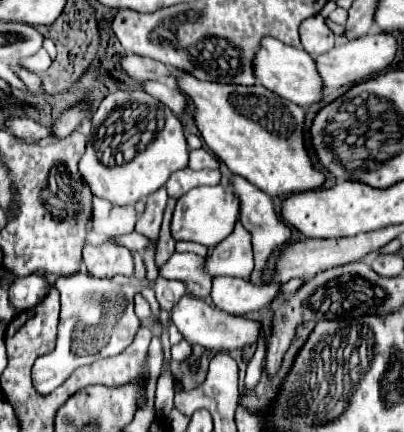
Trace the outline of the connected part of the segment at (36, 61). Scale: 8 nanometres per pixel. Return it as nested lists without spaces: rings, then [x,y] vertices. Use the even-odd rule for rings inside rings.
[[[41,48],[41,50],[33,56],[27,57],[27,60],[21,60],[21,64],[27,66],[27,68],[31,68],[31,72],[39,72],[39,74],[43,74],[43,72],[51,66],[52,59],[46,50]]]

